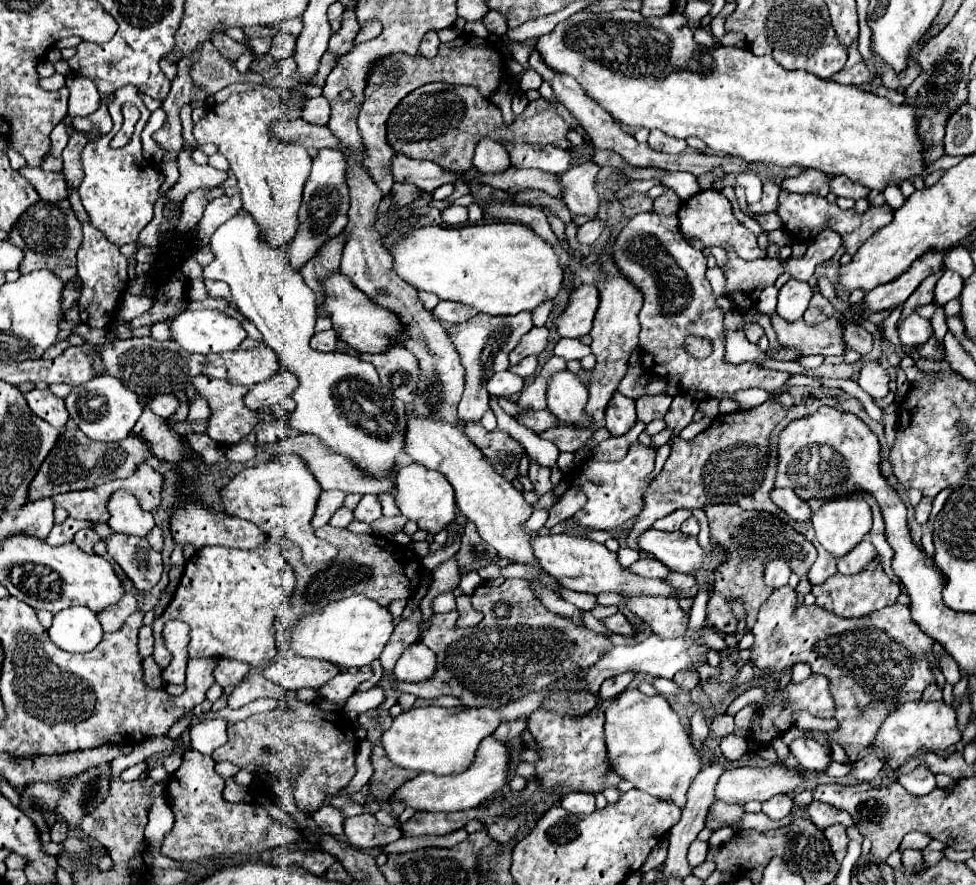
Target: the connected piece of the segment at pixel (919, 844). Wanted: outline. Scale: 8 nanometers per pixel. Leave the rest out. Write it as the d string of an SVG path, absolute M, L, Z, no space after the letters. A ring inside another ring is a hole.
M909 833L903 837L901 849L925 849L929 845L929 837L925 837L925 833Z

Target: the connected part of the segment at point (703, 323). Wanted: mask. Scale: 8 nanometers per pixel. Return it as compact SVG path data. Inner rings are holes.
M655 211L639 213L629 219L613 249L611 255L617 267L643 291L645 303L639 313L641 333L641 361L647 373L655 377L677 377L683 393L695 397L697 401L705 401L705 397L723 397L719 405L719 413L737 411L737 403L727 397L741 389L759 387L773 393L777 387L787 383L789 373L763 369L757 363L741 363L731 365L723 361L725 355L725 333L723 333L723 309L717 307L715 295L711 291L709 281L705 279L707 261L705 255L693 249L683 235L679 233L677 217L661 217ZM687 335L703 335L713 341L713 353L707 359L695 359L685 351Z

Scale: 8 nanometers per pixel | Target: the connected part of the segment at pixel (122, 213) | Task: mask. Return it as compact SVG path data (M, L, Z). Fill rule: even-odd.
M121 87L115 93L115 99L127 99L129 103L135 103L137 109L141 111L141 119L139 119L139 123L135 127L135 133L133 133L129 145L125 145L121 149L111 149L109 141L119 131L119 127L123 123L123 117L121 117L123 103L121 101L113 101L111 103L111 117L113 117L111 133L103 135L101 139L97 139L93 143L89 141L87 147L81 153L85 179L83 179L81 187L79 187L79 197L81 197L81 203L87 209L91 221L93 221L93 227L99 229L111 243L125 245L125 243L137 241L139 231L145 229L147 223L153 219L153 207L155 207L155 203L159 199L159 187L165 181L165 173L159 167L155 169L143 157L139 135L141 135L141 131L143 131L143 127L145 127L145 123L147 123L151 113L143 105L143 101L139 99L137 89ZM129 177L131 177L131 181L129 181Z

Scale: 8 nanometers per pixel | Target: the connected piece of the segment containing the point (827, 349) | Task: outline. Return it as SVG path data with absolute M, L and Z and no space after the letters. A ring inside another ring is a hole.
M777 313L769 315L777 333L777 341L787 347L797 347L803 355L843 355L841 329L829 329L829 323L839 323L835 317L817 325L807 325L803 319L785 321Z

